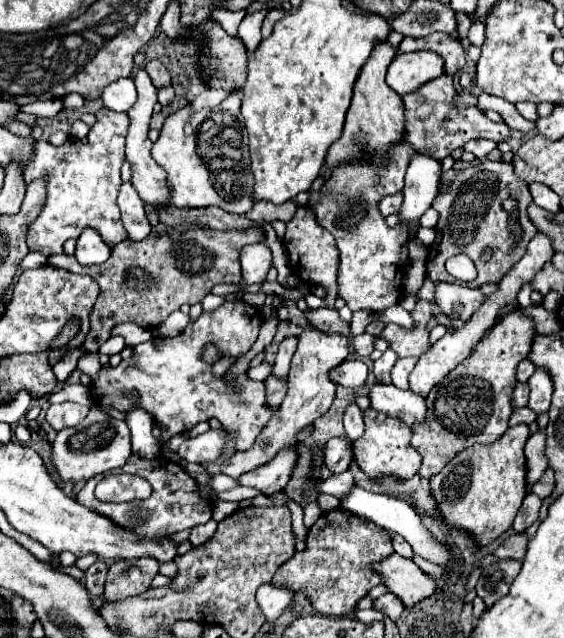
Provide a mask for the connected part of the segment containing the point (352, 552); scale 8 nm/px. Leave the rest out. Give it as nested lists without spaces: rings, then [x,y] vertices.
[[[344,510],[324,512],[310,528],[306,550],[296,552],[286,564],[278,568],[272,582],[288,586],[294,592],[306,592],[314,610],[328,616],[346,616],[354,612],[354,604],[364,598],[374,586],[382,584],[382,574],[374,570],[374,562],[382,562],[394,554],[392,534],[378,528],[374,522],[362,520]]]

